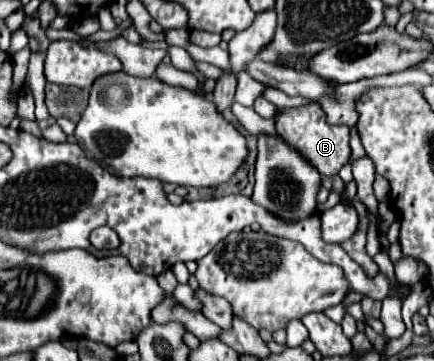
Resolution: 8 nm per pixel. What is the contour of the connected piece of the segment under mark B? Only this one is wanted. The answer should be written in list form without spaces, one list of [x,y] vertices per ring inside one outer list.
[[[314,102],[300,108],[290,110],[278,110],[276,112],[276,132],[278,136],[292,146],[296,152],[300,152],[322,176],[336,176],[342,166],[350,160],[350,128],[348,126],[330,126],[326,122],[326,114],[322,108]]]

